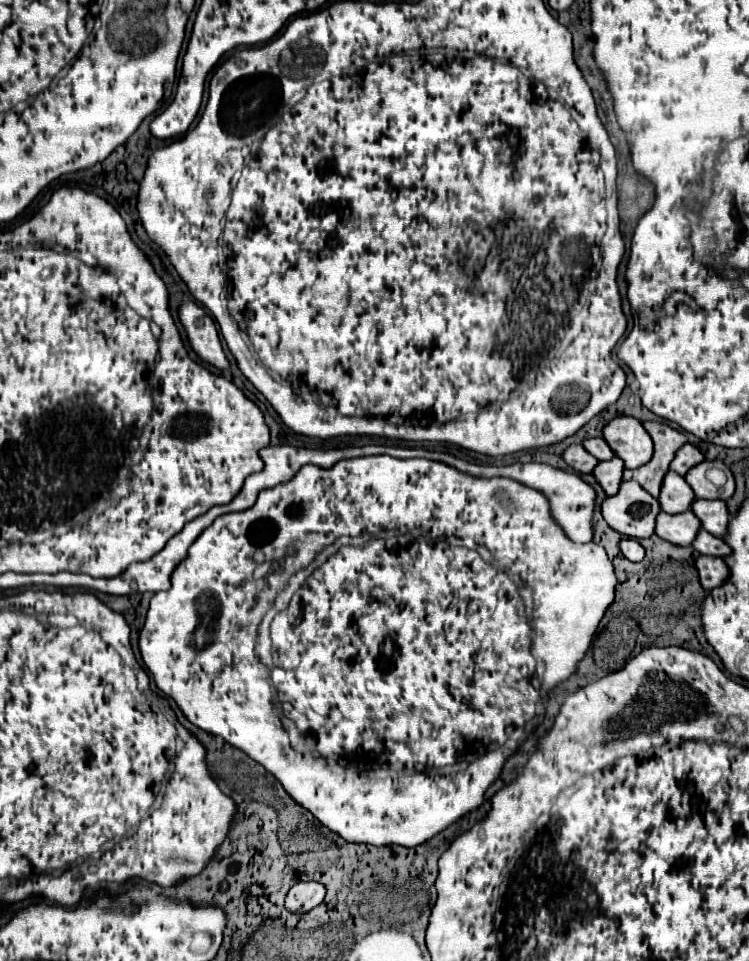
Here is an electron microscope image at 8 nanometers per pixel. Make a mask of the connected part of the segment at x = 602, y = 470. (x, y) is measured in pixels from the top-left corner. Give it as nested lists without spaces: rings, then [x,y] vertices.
[[[612,458],[608,462],[600,462],[600,466],[594,468],[594,476],[600,482],[600,486],[606,490],[606,494],[616,494],[620,490],[622,482],[622,472],[624,472],[624,462],[620,458]]]

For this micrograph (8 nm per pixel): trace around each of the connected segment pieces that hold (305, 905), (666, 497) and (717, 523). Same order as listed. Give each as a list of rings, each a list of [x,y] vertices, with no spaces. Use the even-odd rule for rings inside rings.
[[[298,882],[286,894],[284,906],[288,912],[304,914],[316,908],[324,900],[324,894],[326,894],[326,888],[318,882]]]
[[[668,472],[664,482],[662,482],[662,492],[660,492],[660,508],[668,514],[678,514],[684,510],[690,510],[690,504],[696,500],[696,496],[692,494],[692,488],[688,486],[688,482],[684,482],[684,478],[676,472]]]
[[[696,500],[692,504],[692,512],[700,518],[702,528],[708,530],[716,538],[724,538],[728,532],[730,512],[726,502],[722,500]]]

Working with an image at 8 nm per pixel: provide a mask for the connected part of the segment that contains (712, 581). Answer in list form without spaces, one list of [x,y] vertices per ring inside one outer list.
[[[700,556],[696,560],[696,568],[698,568],[704,590],[708,590],[708,592],[714,590],[716,586],[722,586],[730,574],[726,562],[722,558],[714,558],[714,556]]]

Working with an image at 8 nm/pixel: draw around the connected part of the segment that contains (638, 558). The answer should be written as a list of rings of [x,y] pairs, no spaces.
[[[624,538],[624,540],[620,542],[620,550],[622,550],[622,554],[624,554],[630,562],[642,562],[642,558],[644,558],[644,548],[640,546],[638,540]]]

